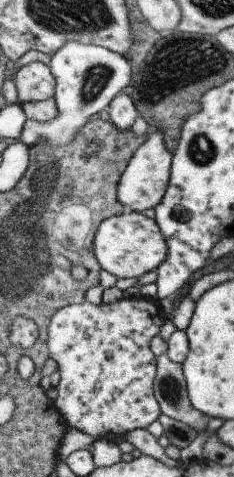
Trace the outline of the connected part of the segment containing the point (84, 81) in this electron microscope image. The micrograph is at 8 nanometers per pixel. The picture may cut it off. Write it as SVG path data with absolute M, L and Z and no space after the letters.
M69 41L66 45L63 45L61 50L52 55L49 65L56 78L56 93L54 97L58 104L58 115L53 120L45 121L45 124L35 124L33 122L31 126L29 124L25 126L25 130L23 130L23 142L27 142L31 147L37 145L64 147L65 145L69 145L82 132L91 118L93 118L93 114L105 110L114 101L114 98L131 84L131 78L133 78L129 59L126 60L122 54L99 45L77 41Z

